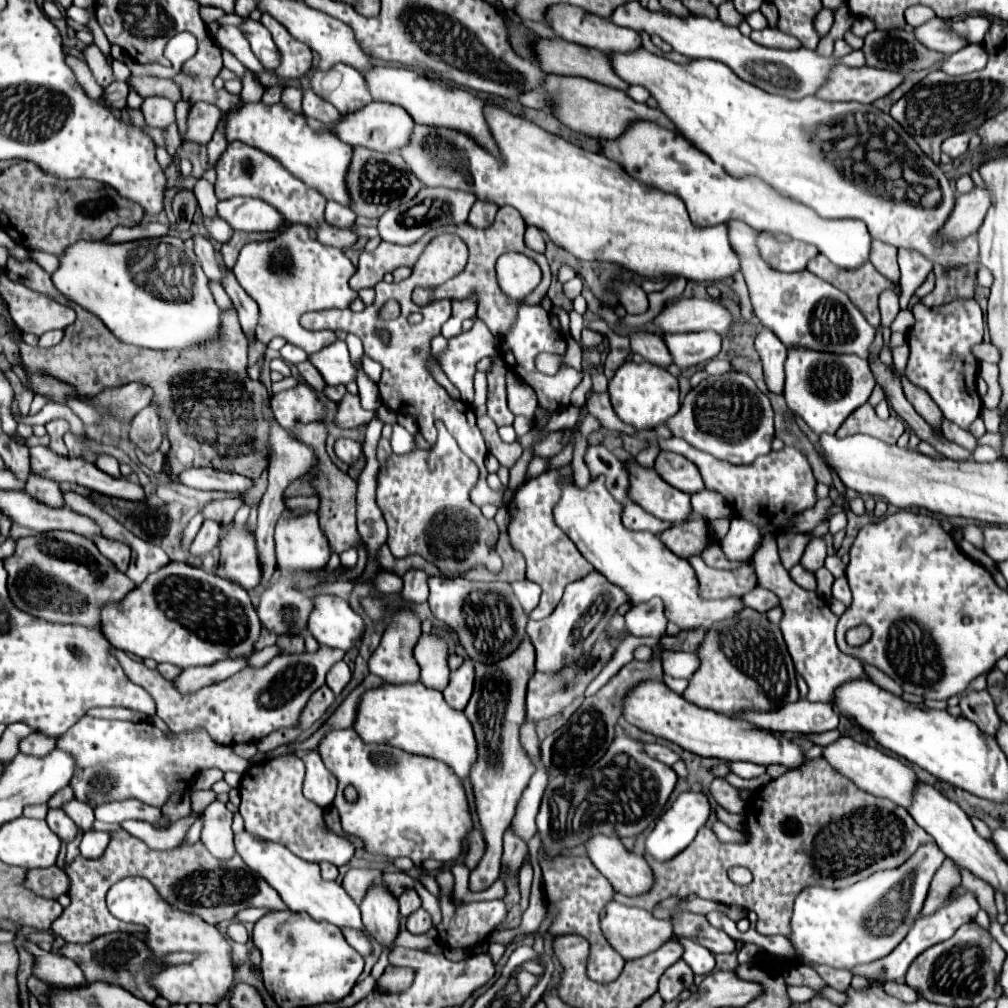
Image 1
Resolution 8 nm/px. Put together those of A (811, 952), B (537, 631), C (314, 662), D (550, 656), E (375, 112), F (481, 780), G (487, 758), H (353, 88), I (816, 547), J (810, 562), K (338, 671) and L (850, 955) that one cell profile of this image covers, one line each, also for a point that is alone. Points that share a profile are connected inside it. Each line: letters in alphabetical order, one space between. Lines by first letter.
A L
B D
C
E
F G
H
I J
K

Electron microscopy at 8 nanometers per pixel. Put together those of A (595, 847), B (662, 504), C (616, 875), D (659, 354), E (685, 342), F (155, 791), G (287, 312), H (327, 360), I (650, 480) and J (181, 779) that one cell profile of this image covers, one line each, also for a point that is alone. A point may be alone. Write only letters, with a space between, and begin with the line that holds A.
A C
B I
D
E
F J
G
H

